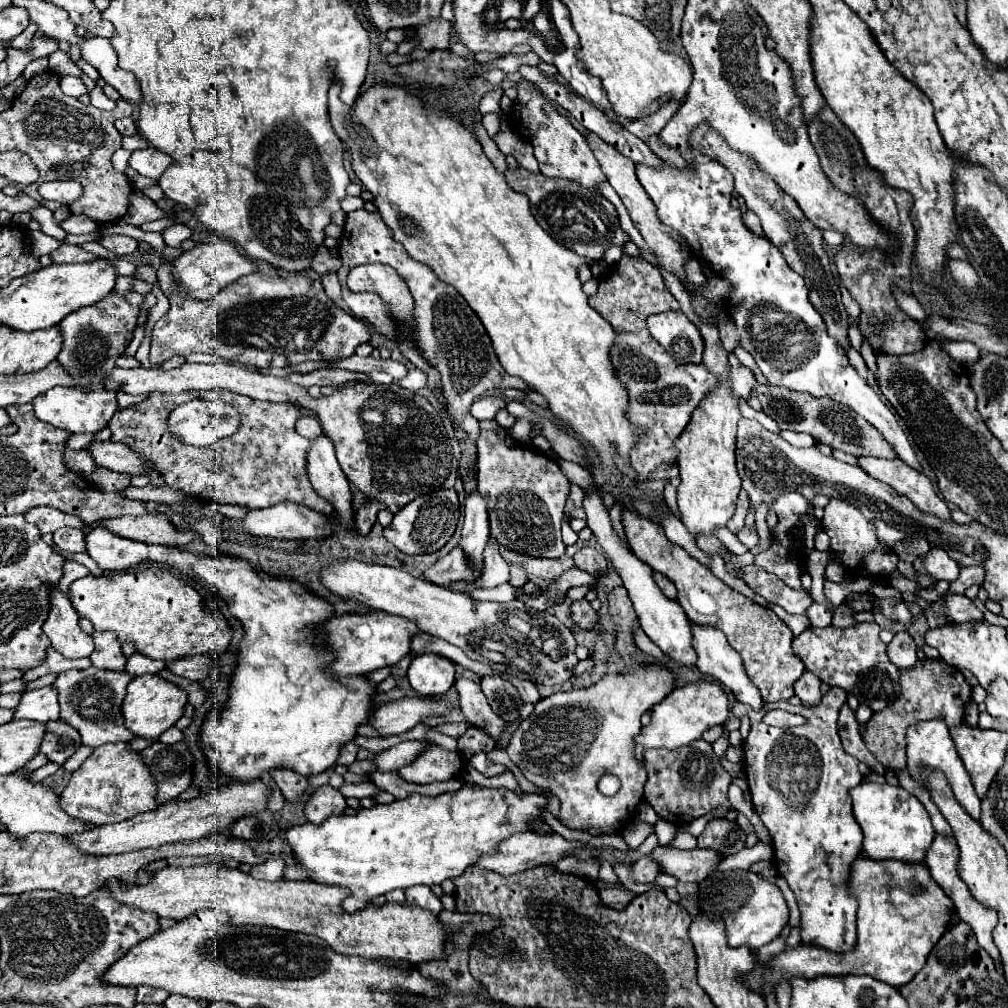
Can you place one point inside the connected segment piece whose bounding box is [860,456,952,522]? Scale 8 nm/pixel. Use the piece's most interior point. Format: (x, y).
(908, 482)

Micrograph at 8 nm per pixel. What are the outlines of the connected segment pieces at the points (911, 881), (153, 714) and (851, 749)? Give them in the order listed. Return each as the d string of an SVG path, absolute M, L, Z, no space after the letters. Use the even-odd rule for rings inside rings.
M864 854L858 856L858 860L852 864L848 886L858 898L854 950L832 952L816 944L798 944L772 956L766 966L756 962L756 968L750 974L742 976L742 982L758 994L774 992L784 980L792 982L792 978L818 978L838 974L868 974L894 988L908 984L926 964L930 950L950 926L950 914L954 910L952 900L932 880L924 864L870 860ZM914 884L924 884L926 890L914 892Z
M158 674L136 676L136 678L132 678L132 682L128 684L128 692L126 692L124 702L122 702L124 726L126 726L132 734L154 742L154 740L158 740L158 736L160 736L162 732L166 732L170 726L176 724L176 720L178 720L178 718L182 716L182 712L184 712L184 704L186 704L186 692L180 690L178 686L162 680Z
M848 704L842 706L840 710L840 718L838 718L838 732L840 732L840 738L842 738L842 746L848 754L852 754L854 758L858 758L860 762L868 764L874 772L878 774L884 774L886 768L882 764L878 764L878 760L874 760L874 754L866 748L862 736L860 736L860 730L858 730L858 722L856 722L856 716L854 712L848 708Z

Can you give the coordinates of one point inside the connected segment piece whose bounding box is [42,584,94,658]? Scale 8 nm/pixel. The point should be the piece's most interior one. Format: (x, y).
(61, 626)

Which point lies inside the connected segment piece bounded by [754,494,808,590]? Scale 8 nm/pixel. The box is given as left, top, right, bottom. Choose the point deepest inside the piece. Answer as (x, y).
(785, 557)

